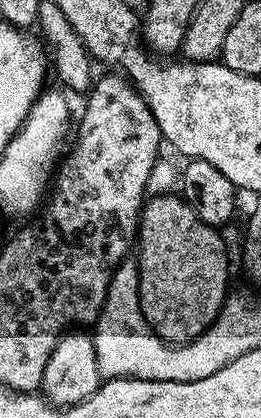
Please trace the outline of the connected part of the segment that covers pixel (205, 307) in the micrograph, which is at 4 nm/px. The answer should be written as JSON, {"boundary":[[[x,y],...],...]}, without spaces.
{"boundary":[[[153,195],[142,208],[138,225],[140,309],[152,330],[169,344],[187,344],[202,335],[229,295],[228,248],[220,234],[200,221],[179,195]]]}

